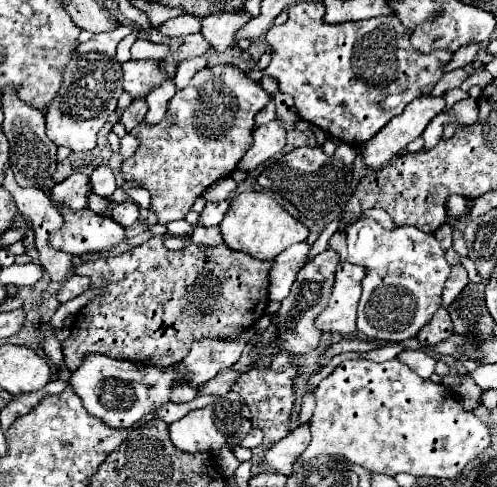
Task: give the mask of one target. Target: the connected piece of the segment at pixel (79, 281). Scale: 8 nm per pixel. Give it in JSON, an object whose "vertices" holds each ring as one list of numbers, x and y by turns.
{"vertices":[[73,274,57,290,57,300,63,304,63,302,67,302,67,300,79,296,79,294,83,294,89,288,89,284,91,284,91,280,87,280,85,276,75,276]]}

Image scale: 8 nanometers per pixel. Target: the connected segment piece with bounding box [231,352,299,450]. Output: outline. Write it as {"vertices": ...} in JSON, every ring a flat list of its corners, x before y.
{"vertices":[[279,352,279,356,273,358,273,362,265,368,253,368,251,372,243,374,235,384,231,384,231,390,237,392,249,406,253,416,253,426,263,430,263,442,259,444,261,450,269,450,275,446,281,438,285,438,291,432,291,414,295,406,295,392,293,384,299,376,299,368,295,358,291,358,289,352]]}

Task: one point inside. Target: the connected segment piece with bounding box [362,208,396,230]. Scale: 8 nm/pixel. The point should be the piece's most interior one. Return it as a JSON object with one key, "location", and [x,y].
{"location":[379,215]}

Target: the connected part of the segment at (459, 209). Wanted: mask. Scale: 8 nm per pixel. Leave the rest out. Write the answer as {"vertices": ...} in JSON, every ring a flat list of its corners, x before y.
{"vertices":[[457,194,449,196,449,200,447,200,447,214,451,218,457,218,463,212,467,212,467,200,463,196,457,196]]}

